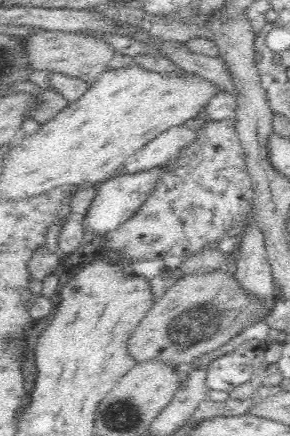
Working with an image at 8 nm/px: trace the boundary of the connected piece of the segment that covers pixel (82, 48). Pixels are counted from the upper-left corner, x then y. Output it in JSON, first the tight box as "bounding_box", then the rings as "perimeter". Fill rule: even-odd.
{"bounding_box":[25,31,116,86],"perimeter":[[[43,31],[25,37],[25,56],[30,62],[29,69],[47,70],[49,73],[61,73],[89,83],[91,86],[105,72],[108,63],[115,57],[116,50],[103,39],[96,39],[85,34],[63,31]]]}

